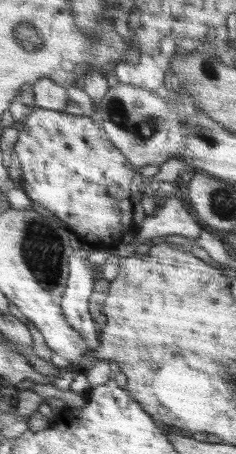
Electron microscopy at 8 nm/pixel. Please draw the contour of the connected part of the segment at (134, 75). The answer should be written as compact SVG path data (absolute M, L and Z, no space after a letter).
M141 53L137 64L128 64L120 61L115 65L113 72L122 84L131 84L142 89L154 91L163 84L164 71L152 56Z

